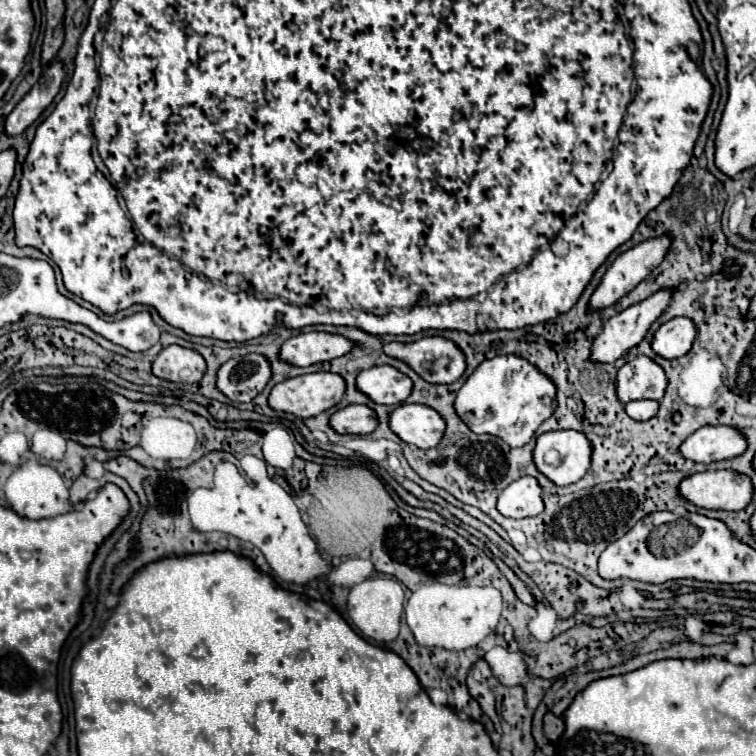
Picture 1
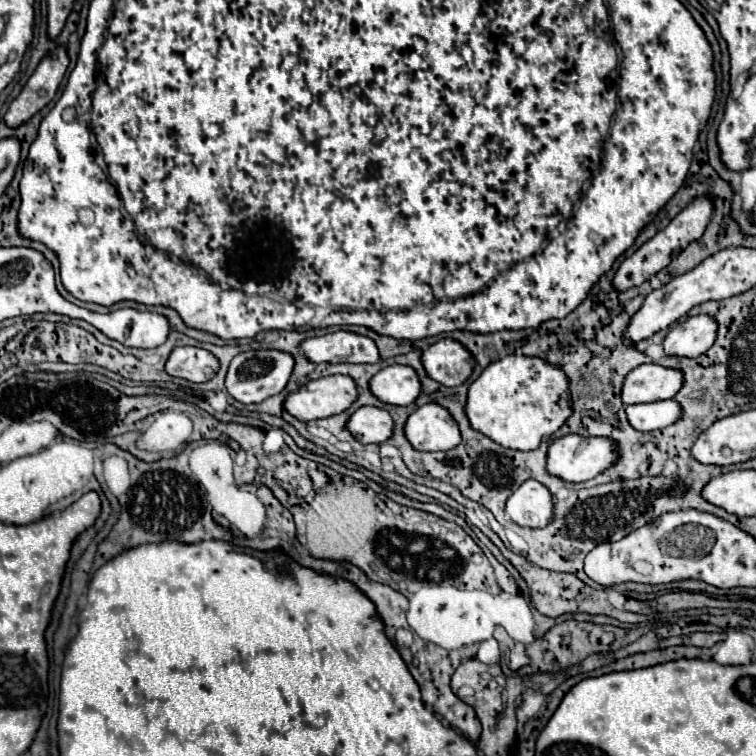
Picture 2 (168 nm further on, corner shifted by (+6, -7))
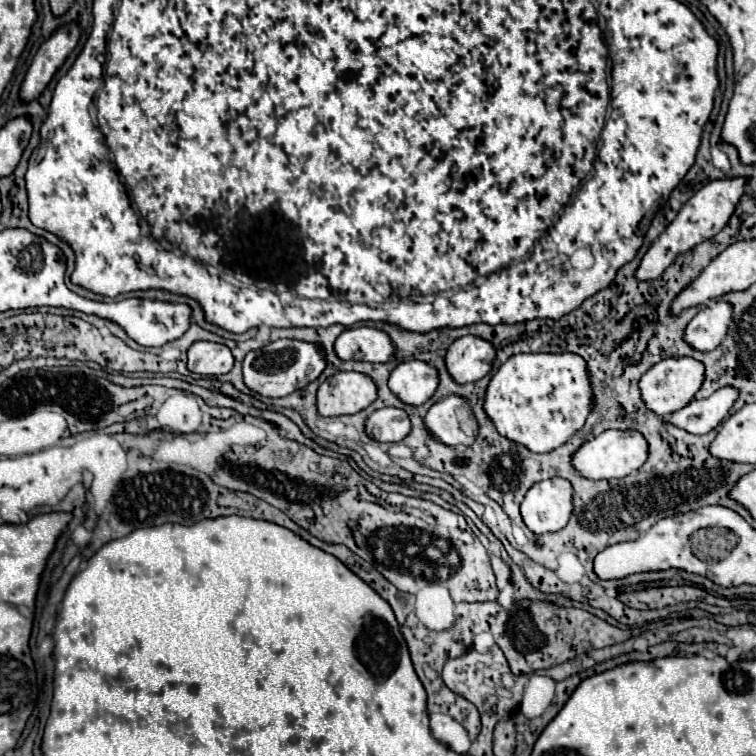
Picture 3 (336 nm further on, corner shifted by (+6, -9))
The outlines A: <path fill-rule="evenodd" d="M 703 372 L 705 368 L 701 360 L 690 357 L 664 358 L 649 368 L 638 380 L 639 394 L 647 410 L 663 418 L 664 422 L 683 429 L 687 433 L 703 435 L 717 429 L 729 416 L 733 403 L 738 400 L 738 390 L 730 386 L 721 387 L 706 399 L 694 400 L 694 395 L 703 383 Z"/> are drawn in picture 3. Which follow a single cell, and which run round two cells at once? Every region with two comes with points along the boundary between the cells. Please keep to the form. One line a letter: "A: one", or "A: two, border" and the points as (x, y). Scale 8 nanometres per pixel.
A: two, border (693, 400), (677, 408), (662, 417)

